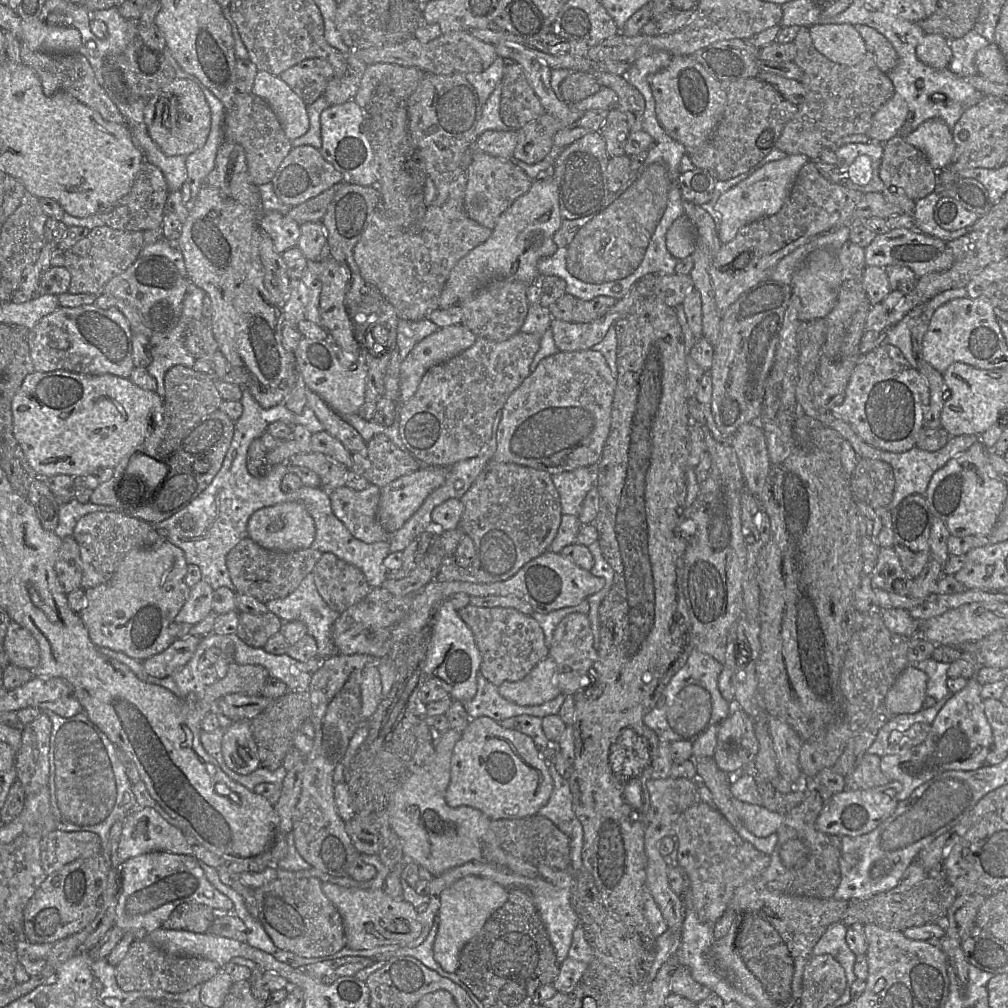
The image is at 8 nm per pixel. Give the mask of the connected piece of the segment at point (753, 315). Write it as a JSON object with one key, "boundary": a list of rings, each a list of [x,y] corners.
{"boundary":[[[768,279],[743,293],[722,316],[721,333],[709,373],[713,381],[713,417],[722,437],[729,443],[742,424],[759,424],[761,420],[766,381],[775,363],[792,293],[792,285]]]}

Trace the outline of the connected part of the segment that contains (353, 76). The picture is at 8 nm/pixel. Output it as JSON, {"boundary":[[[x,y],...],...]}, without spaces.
{"boundary":[[[350,50],[350,54],[347,54],[347,70],[345,74],[342,77],[333,77],[329,81],[324,91],[323,95],[326,98],[327,102],[329,103],[329,106],[342,104],[354,98],[359,88],[360,81],[366,67],[367,67],[367,64],[359,60],[357,57],[351,55],[351,50]]]}

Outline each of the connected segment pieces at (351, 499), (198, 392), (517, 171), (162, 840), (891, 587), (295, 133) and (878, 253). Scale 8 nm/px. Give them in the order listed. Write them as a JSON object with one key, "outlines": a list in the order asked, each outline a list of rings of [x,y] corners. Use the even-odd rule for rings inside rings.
{"outlines":[[[[369,485],[358,491],[342,486],[328,492],[334,515],[355,538],[365,543],[387,541],[392,534],[378,520],[380,489]]],[[[175,365],[166,372],[164,387],[163,416],[165,416],[167,422],[167,441],[160,441],[156,457],[152,457],[162,461],[165,461],[171,452],[178,449],[180,443],[201,419],[217,410],[222,401],[214,386],[212,376],[183,365]]],[[[472,148],[471,154],[472,161],[466,168],[464,209],[469,218],[492,230],[498,218],[513,202],[529,191],[533,180],[509,159],[494,157]]],[[[151,807],[136,808],[123,822],[117,855],[124,862],[152,851],[193,855],[181,829],[168,823]]],[[[880,548],[877,563],[870,574],[874,588],[909,596],[914,579],[903,569],[894,548]]],[[[258,70],[251,92],[272,108],[289,140],[292,141],[307,132],[307,105],[279,76]]],[[[905,228],[892,229],[888,234],[877,235],[875,240],[865,248],[867,266],[885,269],[887,266],[904,266],[910,268],[919,278],[931,273],[949,270],[954,263],[953,254],[948,244],[916,230]]]]}

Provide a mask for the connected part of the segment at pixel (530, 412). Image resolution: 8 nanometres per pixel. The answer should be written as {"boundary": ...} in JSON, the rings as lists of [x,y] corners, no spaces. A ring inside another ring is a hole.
{"boundary":[[[592,349],[558,352],[542,359],[501,409],[502,417],[496,431],[496,451],[492,460],[543,470],[550,475],[596,465],[610,433],[616,387],[617,377],[612,375],[600,352]]]}

